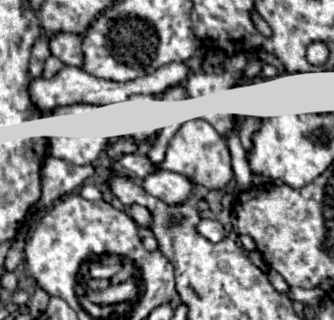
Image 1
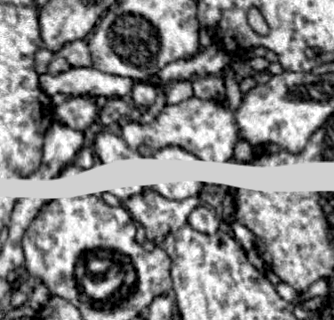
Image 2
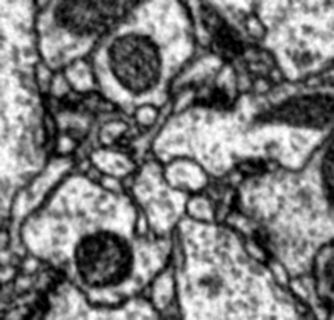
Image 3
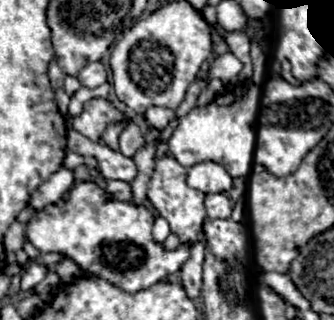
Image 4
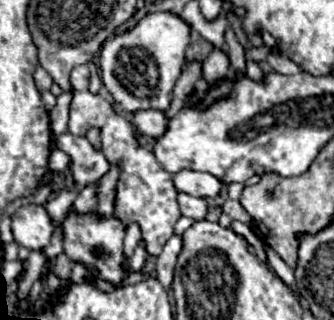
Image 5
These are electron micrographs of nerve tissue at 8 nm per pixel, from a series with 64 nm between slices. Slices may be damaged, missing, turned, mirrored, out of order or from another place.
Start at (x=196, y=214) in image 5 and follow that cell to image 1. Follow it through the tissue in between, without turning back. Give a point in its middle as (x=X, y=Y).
(x=213, y=229)

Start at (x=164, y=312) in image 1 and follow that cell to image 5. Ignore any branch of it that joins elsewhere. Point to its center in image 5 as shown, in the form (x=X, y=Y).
(x=168, y=260)

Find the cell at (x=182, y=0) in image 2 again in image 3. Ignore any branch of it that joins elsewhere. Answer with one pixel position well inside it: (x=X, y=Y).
(x=133, y=66)

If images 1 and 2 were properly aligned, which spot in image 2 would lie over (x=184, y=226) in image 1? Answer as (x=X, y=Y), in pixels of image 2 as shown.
(x=181, y=221)

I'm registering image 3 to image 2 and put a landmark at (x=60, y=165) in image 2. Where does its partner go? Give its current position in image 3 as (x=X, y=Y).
(x=59, y=177)

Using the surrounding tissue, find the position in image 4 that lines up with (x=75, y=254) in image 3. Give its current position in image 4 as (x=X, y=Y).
(x=91, y=252)

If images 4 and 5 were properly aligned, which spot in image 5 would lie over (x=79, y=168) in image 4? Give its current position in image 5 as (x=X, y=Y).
(x=61, y=166)

